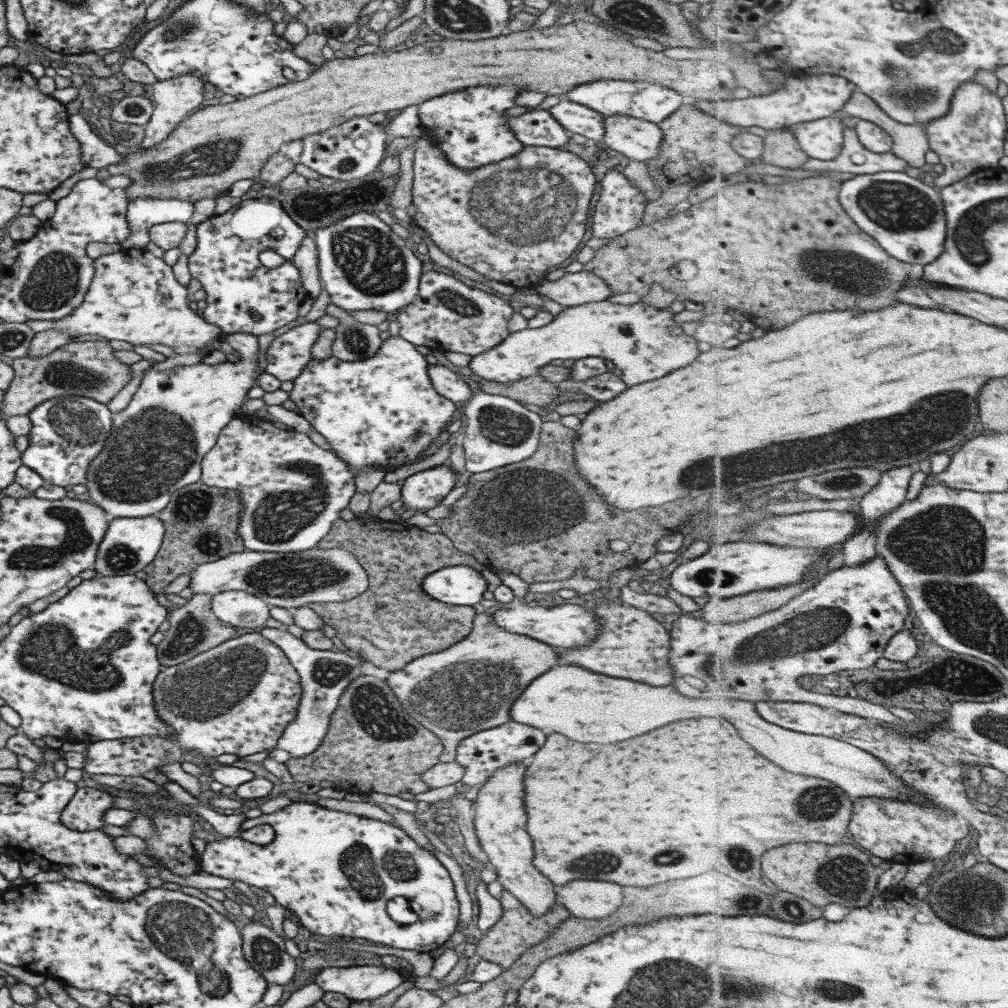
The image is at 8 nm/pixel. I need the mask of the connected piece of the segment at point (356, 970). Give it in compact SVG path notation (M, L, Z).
M332 966L312 977L325 992L347 996L352 1001L371 1001L413 979L411 971L395 971L383 966Z

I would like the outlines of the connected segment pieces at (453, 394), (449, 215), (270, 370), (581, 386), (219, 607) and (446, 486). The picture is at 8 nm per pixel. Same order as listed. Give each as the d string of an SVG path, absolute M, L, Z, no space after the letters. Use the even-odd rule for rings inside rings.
M438 363L429 365L427 369L434 390L437 390L437 393L444 398L456 404L457 402L466 402L472 398L474 393L471 391L470 386L452 370Z
M420 137L415 144L413 160L412 205L416 207L416 225L430 235L430 239L434 241L434 244L444 254L480 273L486 279L501 280L517 289L522 287L536 288L537 284L546 278L550 267L558 267L576 252L576 248L586 238L586 226L590 226L590 201L594 198L594 192L596 192L596 177L584 159L575 153L566 151L574 150L574 146L576 146L574 141L568 141L566 144L559 146L559 148L525 146L520 153L515 154L513 157L467 171L449 163L446 155L443 154L436 144Z
M316 321L307 322L288 330L266 350L265 372L279 381L293 381L312 358L322 327Z
M606 371L588 380L562 380L557 383L560 391L572 391L589 395L593 400L605 402L627 389L626 383L613 372Z
M226 590L211 598L211 611L224 624L240 628L264 627L270 618L269 604L243 590Z
M447 465L416 472L405 479L401 486L401 498L407 510L417 513L439 505L439 502L454 488L458 478Z

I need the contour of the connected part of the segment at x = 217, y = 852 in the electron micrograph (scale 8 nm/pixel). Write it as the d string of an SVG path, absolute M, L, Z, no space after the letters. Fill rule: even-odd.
M292 802L290 806L273 814L246 819L241 828L248 831L259 824L270 824L275 830L271 843L257 845L245 841L241 836L212 836L201 854L201 870L212 876L233 878L269 892L288 913L299 918L309 935L319 939L324 936L366 938L394 949L430 954L448 942L456 932L460 914L459 900L448 869L400 827L328 810L308 802Z

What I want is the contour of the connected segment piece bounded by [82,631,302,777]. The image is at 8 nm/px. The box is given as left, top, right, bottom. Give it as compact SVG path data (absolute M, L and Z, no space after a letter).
M253 631L251 633L238 636L237 638L231 638L230 640L223 642L220 646L215 646L202 654L197 654L184 662L177 664L176 666L162 668L160 674L158 674L156 681L154 682L154 685L152 686L152 694L154 700L154 710L156 710L158 718L160 718L160 720L165 722L167 725L173 726L172 730L174 730L174 735L168 735L168 737L164 737L164 735L156 735L156 737L124 738L91 743L86 747L86 758L82 769L86 770L86 772L90 775L104 774L143 777L144 773L149 770L156 769L161 772L162 765L167 765L171 762L181 764L184 761L191 760L189 757L194 754L214 758L222 754L233 754L238 757L245 758L260 758L276 748L278 740L282 738L282 734L284 734L284 730L286 730L285 726L288 725L289 722L298 718L298 706L300 706L300 702L302 702L302 680L280 647L276 646L271 640L264 638L264 636L262 636L259 632Z

